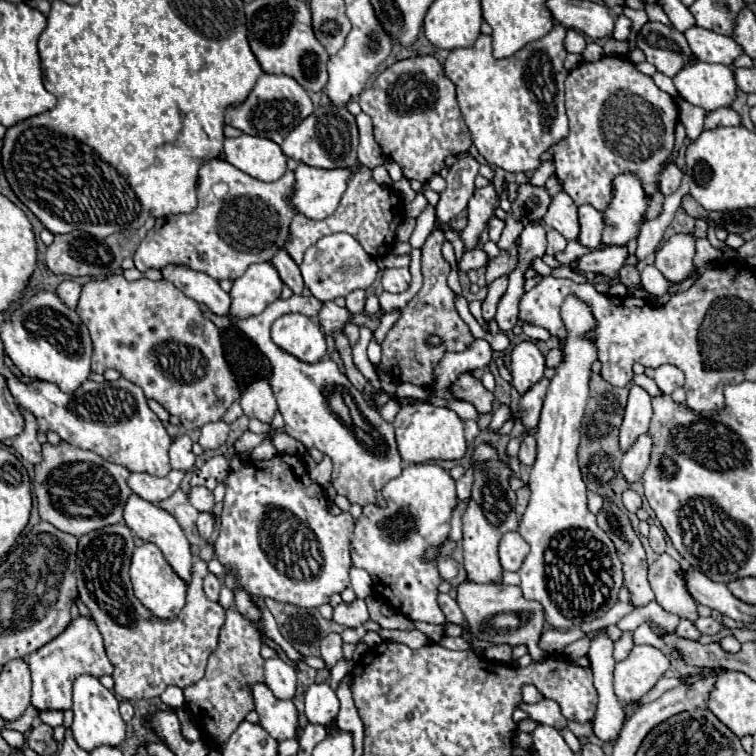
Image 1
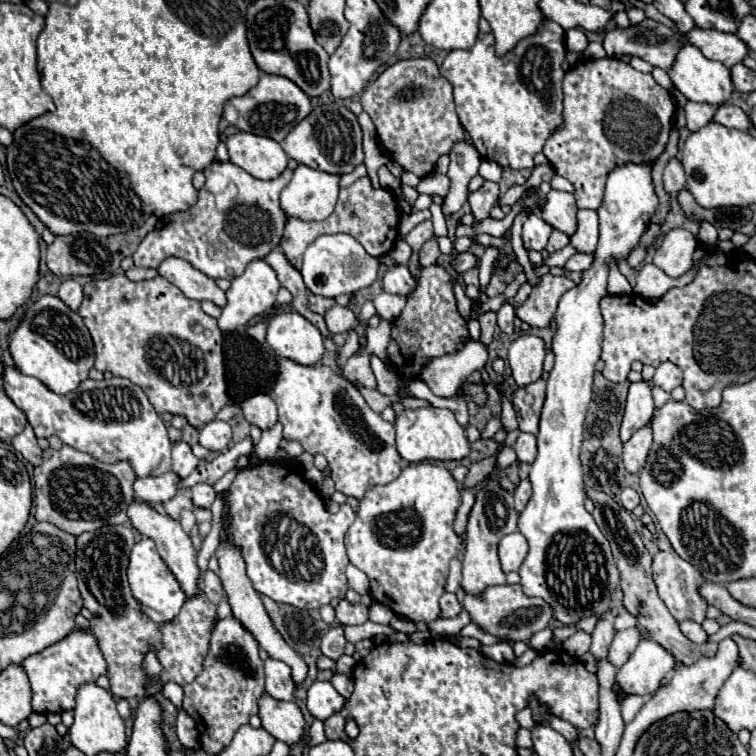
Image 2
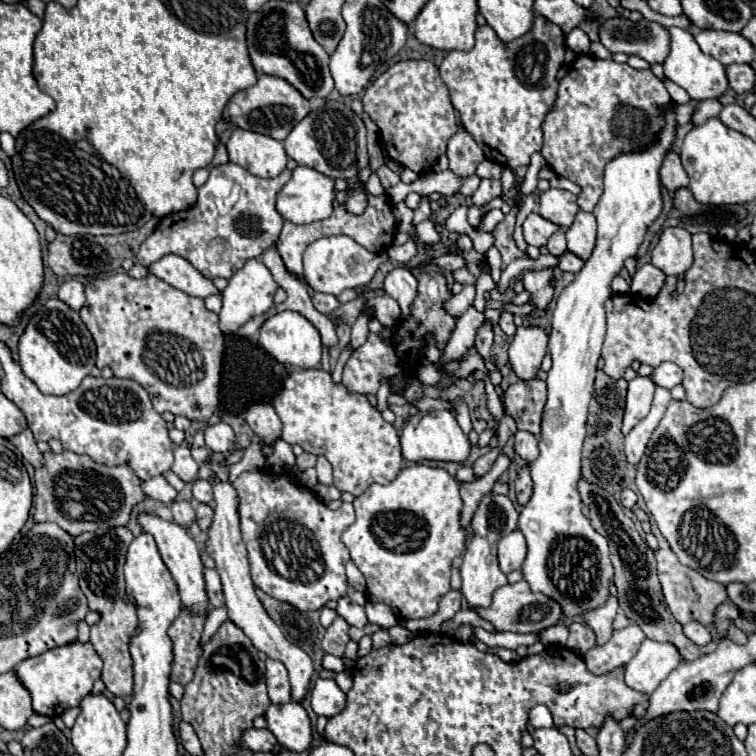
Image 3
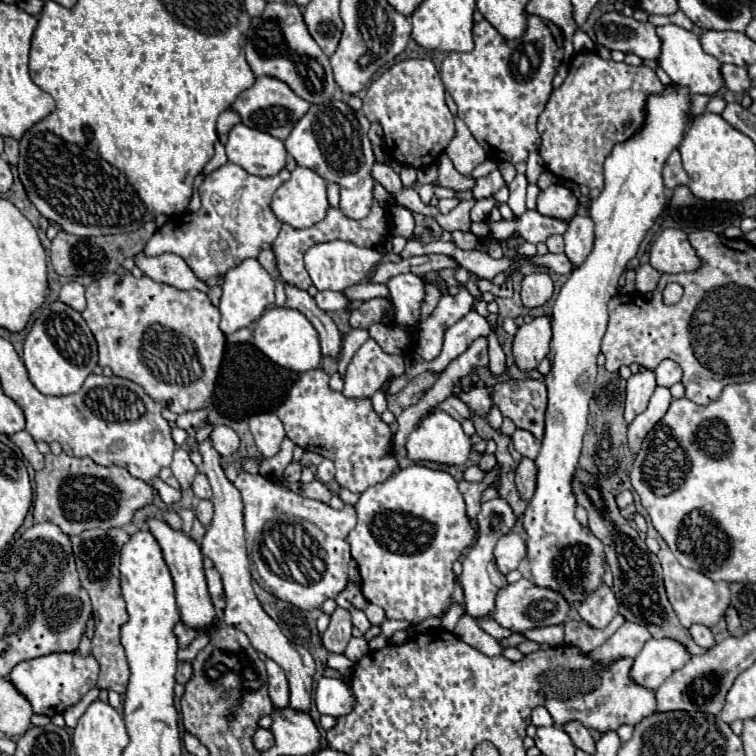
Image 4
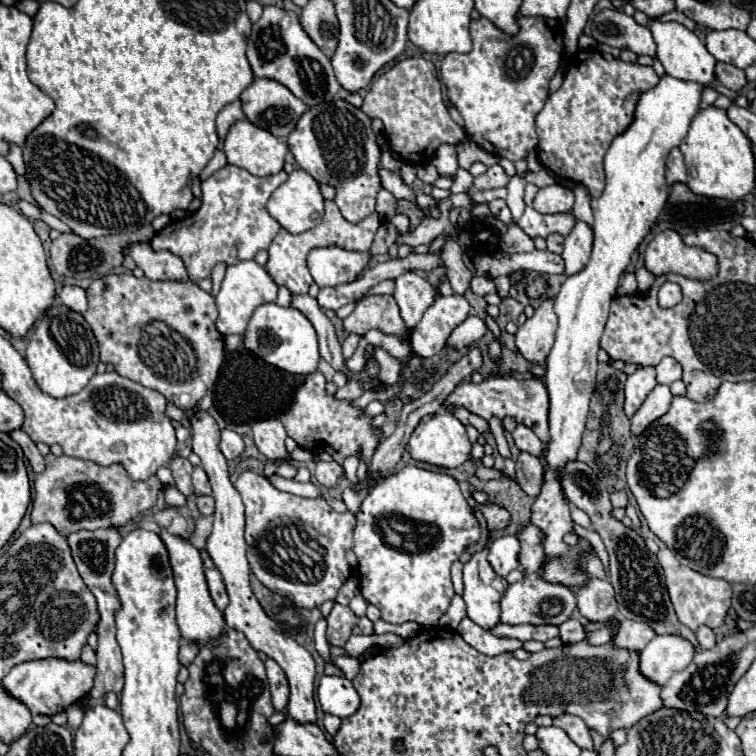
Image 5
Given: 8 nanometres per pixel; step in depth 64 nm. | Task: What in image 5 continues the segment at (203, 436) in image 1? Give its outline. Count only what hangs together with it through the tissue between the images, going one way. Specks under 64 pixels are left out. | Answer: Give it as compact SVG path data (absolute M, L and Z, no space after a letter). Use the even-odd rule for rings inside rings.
M228 428L220 430L220 452L226 456L226 460L234 460L242 454L244 450L244 442L236 432L230 432Z

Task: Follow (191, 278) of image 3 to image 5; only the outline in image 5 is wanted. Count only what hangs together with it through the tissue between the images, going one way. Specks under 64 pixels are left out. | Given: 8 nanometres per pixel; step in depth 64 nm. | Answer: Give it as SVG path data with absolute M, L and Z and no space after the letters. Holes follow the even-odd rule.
M136 244L128 248L126 254L134 258L136 266L142 268L142 272L150 280L190 280L190 276L186 276L186 266L182 264L182 260L178 260L178 256L170 252L154 252L150 244Z

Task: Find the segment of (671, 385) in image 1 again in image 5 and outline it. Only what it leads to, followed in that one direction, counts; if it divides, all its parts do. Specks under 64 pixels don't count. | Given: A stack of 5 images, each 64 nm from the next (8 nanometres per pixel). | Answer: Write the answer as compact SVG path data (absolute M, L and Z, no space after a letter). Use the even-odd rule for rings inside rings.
M662 358L662 362L656 366L656 374L658 374L658 384L666 384L670 386L672 382L682 378L682 366L674 360L674 358Z

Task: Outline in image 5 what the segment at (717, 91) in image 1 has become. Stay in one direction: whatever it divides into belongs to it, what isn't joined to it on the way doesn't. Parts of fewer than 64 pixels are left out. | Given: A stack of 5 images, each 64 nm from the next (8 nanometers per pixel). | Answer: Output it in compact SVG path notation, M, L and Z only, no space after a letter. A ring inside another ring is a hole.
M654 20L650 24L650 30L652 30L652 36L654 36L656 46L658 46L656 58L662 62L666 74L670 74L678 80L702 84L702 88L714 86L714 82L716 82L716 76L714 76L716 60L714 60L714 56L710 56L710 52L706 50L706 46L700 42L700 38L694 32L690 32L688 28L684 28L678 22L664 22L662 24L658 20Z

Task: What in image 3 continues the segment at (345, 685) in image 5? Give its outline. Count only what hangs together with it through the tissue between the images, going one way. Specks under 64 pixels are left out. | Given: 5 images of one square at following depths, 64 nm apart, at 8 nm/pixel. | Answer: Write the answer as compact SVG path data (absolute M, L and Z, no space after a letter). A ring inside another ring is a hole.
M318 678L310 690L310 704L318 716L334 716L346 704L346 694L336 686L334 680Z

